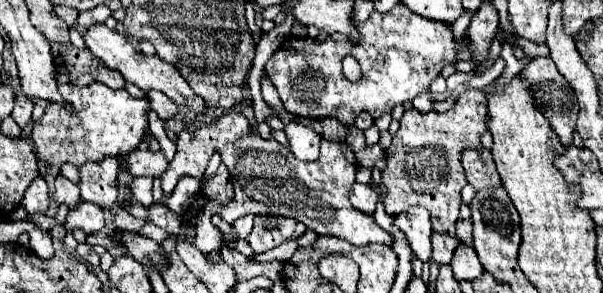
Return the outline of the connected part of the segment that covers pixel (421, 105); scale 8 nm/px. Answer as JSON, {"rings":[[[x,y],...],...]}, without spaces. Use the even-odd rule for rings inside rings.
{"rings":[[[423,93],[423,95],[419,95],[419,97],[413,99],[413,107],[415,107],[419,113],[427,113],[427,111],[433,107],[433,103],[435,103],[435,99],[433,99],[429,93]]]}

